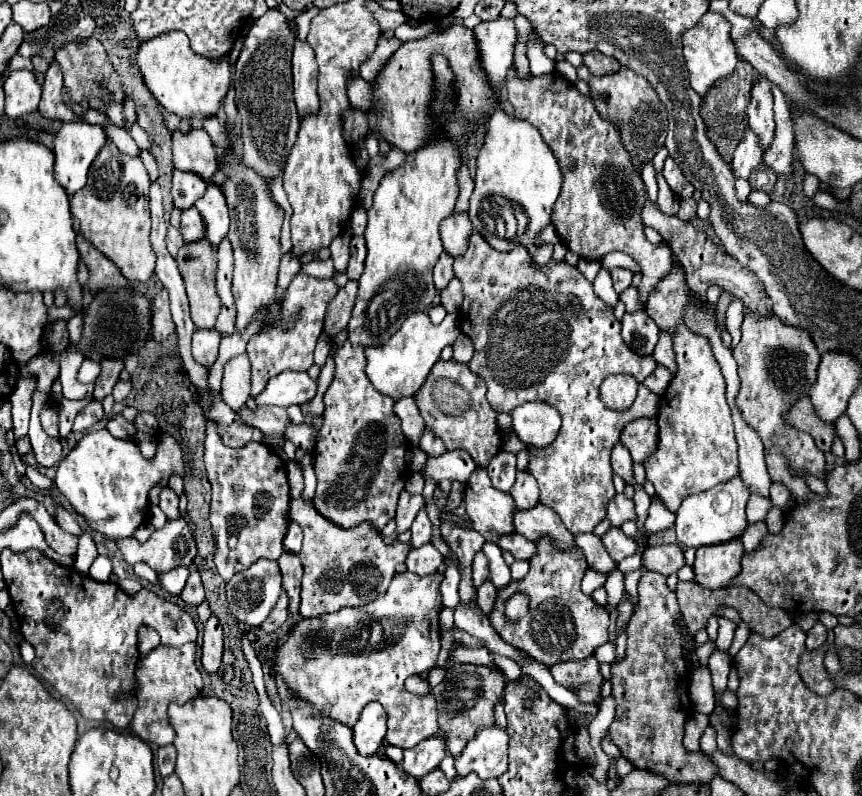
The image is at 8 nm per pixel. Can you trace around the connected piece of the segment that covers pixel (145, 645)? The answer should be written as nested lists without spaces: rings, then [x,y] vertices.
[[[139,628],[139,636],[137,636],[137,646],[141,654],[149,654],[153,648],[159,646],[159,634],[153,628]]]

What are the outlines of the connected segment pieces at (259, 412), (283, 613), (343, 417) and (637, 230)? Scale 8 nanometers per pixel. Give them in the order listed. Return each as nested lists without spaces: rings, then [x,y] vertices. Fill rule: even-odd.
[[[255,406],[255,410],[241,408],[239,418],[245,426],[257,428],[263,434],[284,435],[285,428],[289,425],[287,408],[277,406]]]
[[[281,592],[281,596],[279,596],[275,608],[273,608],[271,614],[267,616],[267,620],[261,624],[261,628],[263,628],[267,634],[271,634],[271,632],[275,632],[277,628],[281,628],[281,626],[287,622],[287,618],[289,618],[289,612],[287,612],[287,596],[285,596],[285,592]]]
[[[345,340],[335,354],[335,364],[335,378],[323,396],[323,428],[315,444],[317,490],[313,504],[323,518],[341,528],[369,522],[381,532],[395,516],[399,492],[409,480],[409,468],[403,460],[407,438],[393,412],[395,400],[381,396],[365,376],[363,348]]]
[[[511,68],[509,80],[505,80],[505,92],[515,118],[527,120],[541,132],[561,166],[561,194],[551,214],[551,224],[559,238],[571,252],[585,260],[603,260],[605,254],[615,250],[629,254],[643,272],[638,289],[639,300],[646,306],[651,291],[669,274],[673,264],[669,248],[653,246],[643,234],[641,210],[647,192],[637,166],[621,144],[619,132],[613,124],[605,124],[605,120],[597,116],[589,96],[579,94],[577,88],[559,78],[557,72],[519,80],[515,68]]]

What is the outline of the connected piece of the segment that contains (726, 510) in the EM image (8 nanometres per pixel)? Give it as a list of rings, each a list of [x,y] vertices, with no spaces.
[[[737,476],[725,484],[717,484],[709,492],[701,492],[701,494],[693,494],[691,498],[685,498],[681,508],[677,510],[677,522],[675,522],[677,540],[685,546],[701,548],[701,546],[713,546],[741,538],[741,534],[749,524],[745,518],[745,504],[749,496],[751,492],[747,484]]]

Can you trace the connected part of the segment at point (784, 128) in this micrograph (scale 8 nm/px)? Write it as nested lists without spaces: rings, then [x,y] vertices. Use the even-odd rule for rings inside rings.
[[[771,88],[773,94],[773,110],[775,110],[775,140],[769,146],[769,152],[763,156],[763,164],[773,168],[775,174],[791,176],[793,174],[793,132],[789,124],[789,102],[785,100],[785,94],[781,94],[775,88]]]

